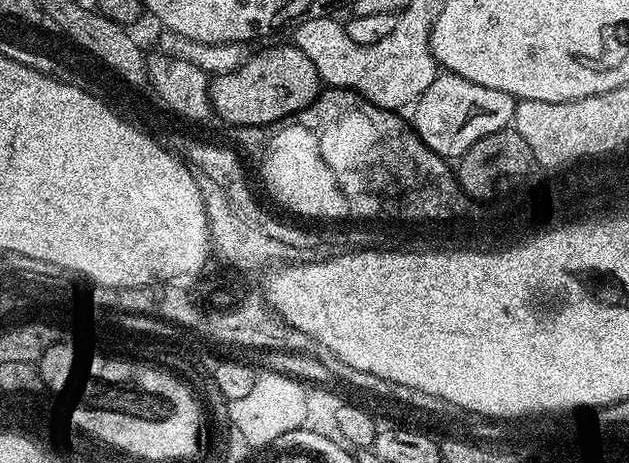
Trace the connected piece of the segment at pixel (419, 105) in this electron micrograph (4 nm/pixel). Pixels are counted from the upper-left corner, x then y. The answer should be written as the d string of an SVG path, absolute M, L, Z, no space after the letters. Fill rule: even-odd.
M441 73L422 92L411 107L410 117L411 129L417 137L424 142L428 149L432 149L438 156L447 160L458 160L467 152L471 146L478 144L486 136L490 136L499 130L506 130L512 126L512 117L516 111L517 99L511 98L506 92L498 92L498 88L482 88L482 84L474 84L457 74Z

